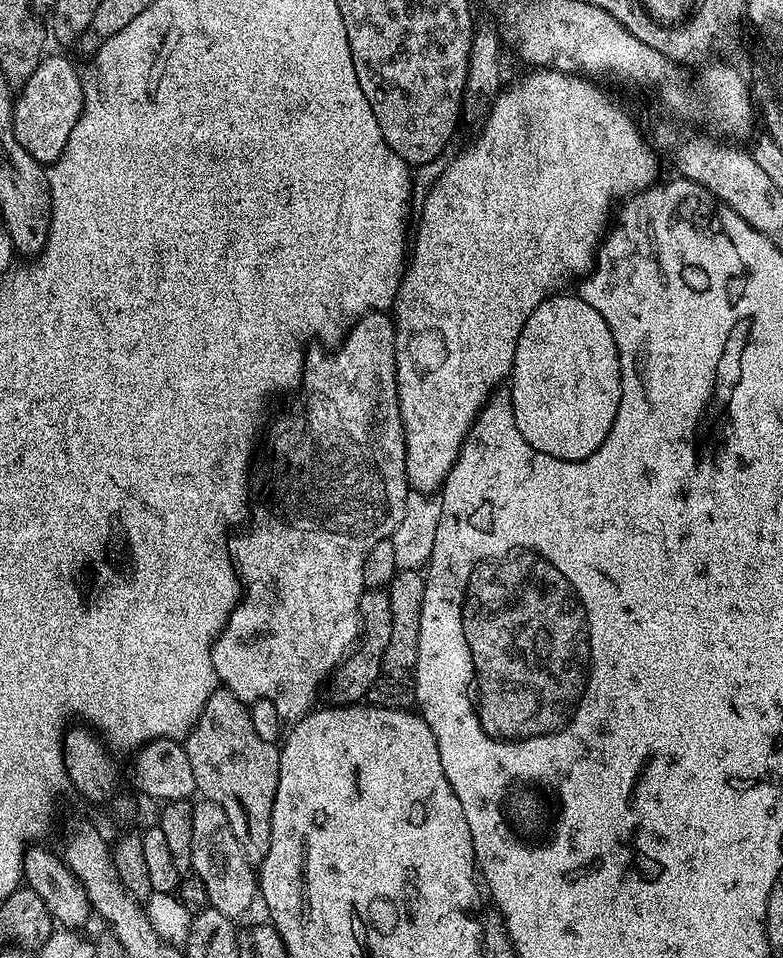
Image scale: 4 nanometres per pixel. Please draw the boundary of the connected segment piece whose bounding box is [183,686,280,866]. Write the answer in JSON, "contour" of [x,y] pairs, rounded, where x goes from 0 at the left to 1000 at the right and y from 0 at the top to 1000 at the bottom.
{"contour":[[[281,716],[263,729],[263,737],[250,748],[250,756],[234,773],[238,787],[243,791],[243,804],[248,804],[250,827],[259,834],[273,837],[289,846],[289,854],[304,875],[304,883],[314,891],[317,901],[330,904],[345,887],[345,858],[350,846],[350,829],[355,825],[355,804],[358,803],[358,781],[340,775],[324,762],[318,736],[305,731],[292,718]]]}

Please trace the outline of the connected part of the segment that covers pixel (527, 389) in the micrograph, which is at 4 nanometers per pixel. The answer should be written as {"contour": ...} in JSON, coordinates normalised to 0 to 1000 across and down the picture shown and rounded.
{"contour":[[[706,307],[699,313],[693,313],[677,328],[677,332],[672,332],[672,336],[667,340],[667,349],[662,349],[662,361],[656,365],[656,382],[651,394],[654,439],[662,445],[662,453],[667,457],[672,457],[672,461],[677,466],[682,466],[685,472],[702,474],[708,480],[746,480],[754,474],[764,472],[769,461],[774,461],[774,457],[779,453],[779,445],[784,445],[787,439],[792,418],[797,414],[797,399],[792,395],[789,361],[784,349],[779,349],[779,340],[774,336],[774,332],[769,332],[769,328],[764,328],[764,324],[759,324],[759,319],[747,315],[745,308],[720,308],[725,307]]]}

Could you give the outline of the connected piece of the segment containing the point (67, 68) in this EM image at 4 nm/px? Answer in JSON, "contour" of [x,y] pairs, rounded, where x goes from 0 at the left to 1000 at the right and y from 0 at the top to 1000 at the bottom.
{"contour":[[[57,57],[51,68],[38,77],[38,81],[24,93],[18,104],[18,140],[23,148],[50,171],[70,172],[84,148],[89,146],[89,136],[105,119],[107,110],[107,86],[101,75],[82,58]]]}

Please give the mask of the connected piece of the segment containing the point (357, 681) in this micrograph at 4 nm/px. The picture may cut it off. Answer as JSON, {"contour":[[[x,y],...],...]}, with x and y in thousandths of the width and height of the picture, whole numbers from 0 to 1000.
{"contour":[[[471,613],[460,625],[460,641],[462,644],[462,659],[453,676],[444,682],[428,701],[421,707],[421,713],[416,718],[425,736],[448,737],[458,735],[469,728],[473,716],[485,705],[490,695],[490,675],[498,670],[498,653],[501,642],[498,641],[498,624],[494,617]]]}

